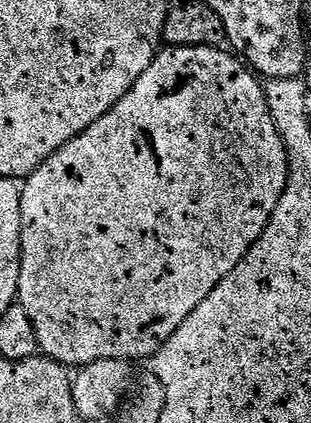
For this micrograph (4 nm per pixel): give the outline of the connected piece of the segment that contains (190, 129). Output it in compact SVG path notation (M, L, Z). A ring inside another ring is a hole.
M177 45L175 47L161 48L160 52L156 54L156 57L150 63L150 67L146 67L146 71L142 71L138 83L134 83L134 87L106 116L98 119L98 123L91 125L87 133L78 135L70 143L66 143L66 147L54 151L54 155L50 155L50 159L46 159L46 163L39 165L36 168L36 172L29 175L23 182L20 190L20 278L18 279L18 304L26 311L26 315L30 315L30 323L34 323L34 331L38 335L40 353L43 356L50 357L65 367L83 367L90 363L98 363L102 359L122 359L123 361L131 361L133 363L139 363L139 361L147 362L172 338L174 331L178 331L178 327L182 327L182 323L196 310L198 303L202 303L202 299L206 299L206 295L210 295L210 291L214 291L214 287L218 287L218 283L222 283L222 279L226 279L226 275L230 275L230 271L234 271L234 267L238 267L238 263L250 251L252 244L259 239L262 231L270 223L274 207L278 207L278 203L288 186L287 147L285 147L284 143L274 143L274 133L270 133L272 129L258 129L258 125L268 125L270 127L270 123L258 123L258 111L264 111L264 113L270 111L270 107L266 103L264 90L265 86L258 80L257 74L239 56L233 55L227 48L210 45L203 45L202 47L182 47ZM248 105L252 105L252 111L254 111L252 117L248 113ZM244 121L252 127L250 137L244 137ZM244 139L252 139L250 145L254 145L254 149L244 149Z

